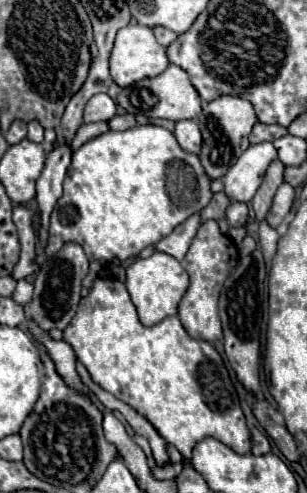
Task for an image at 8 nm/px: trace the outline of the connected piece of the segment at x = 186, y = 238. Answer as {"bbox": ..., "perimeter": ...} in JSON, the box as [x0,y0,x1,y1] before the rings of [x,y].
{"bbox":[155,214,201,260],"perimeter":[[[193,214],[191,218],[187,218],[183,224],[179,224],[169,236],[161,238],[157,244],[155,244],[155,250],[157,252],[165,252],[177,260],[183,260],[187,250],[189,250],[189,244],[197,232],[201,224],[201,218],[199,214]]]}

